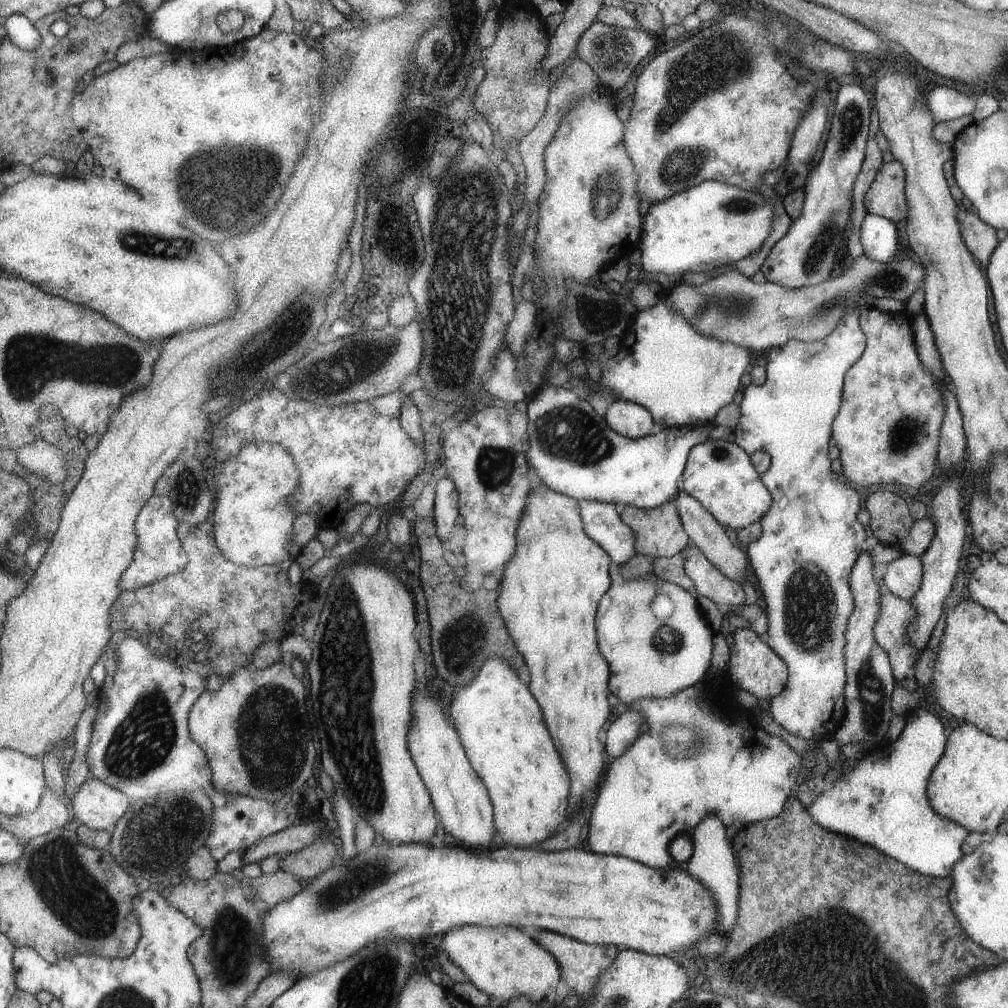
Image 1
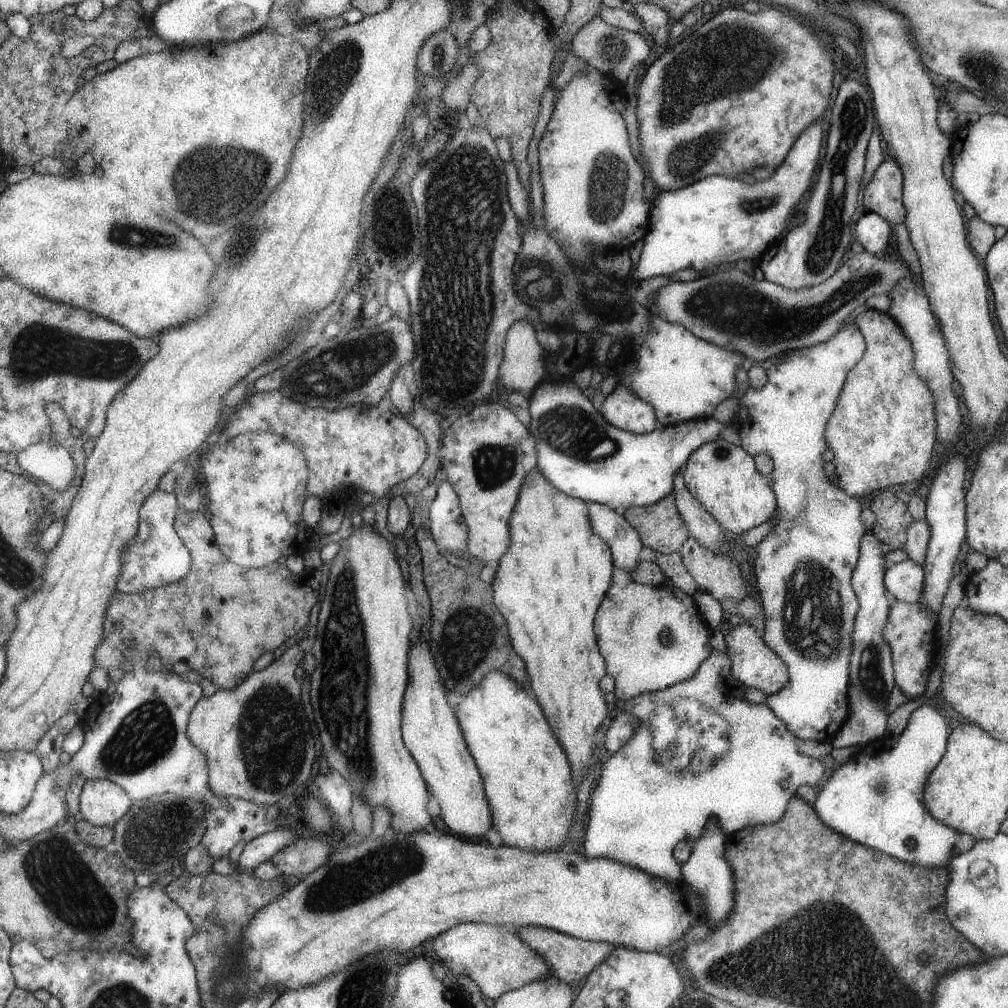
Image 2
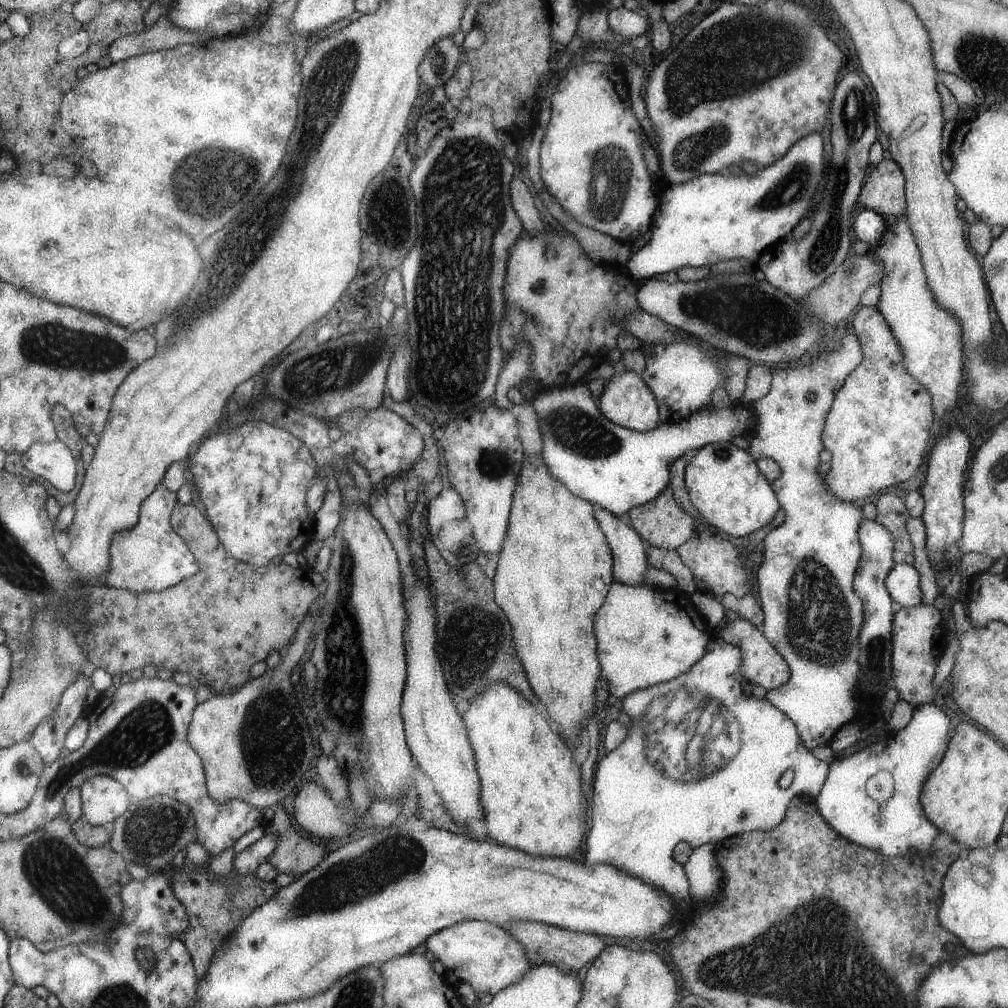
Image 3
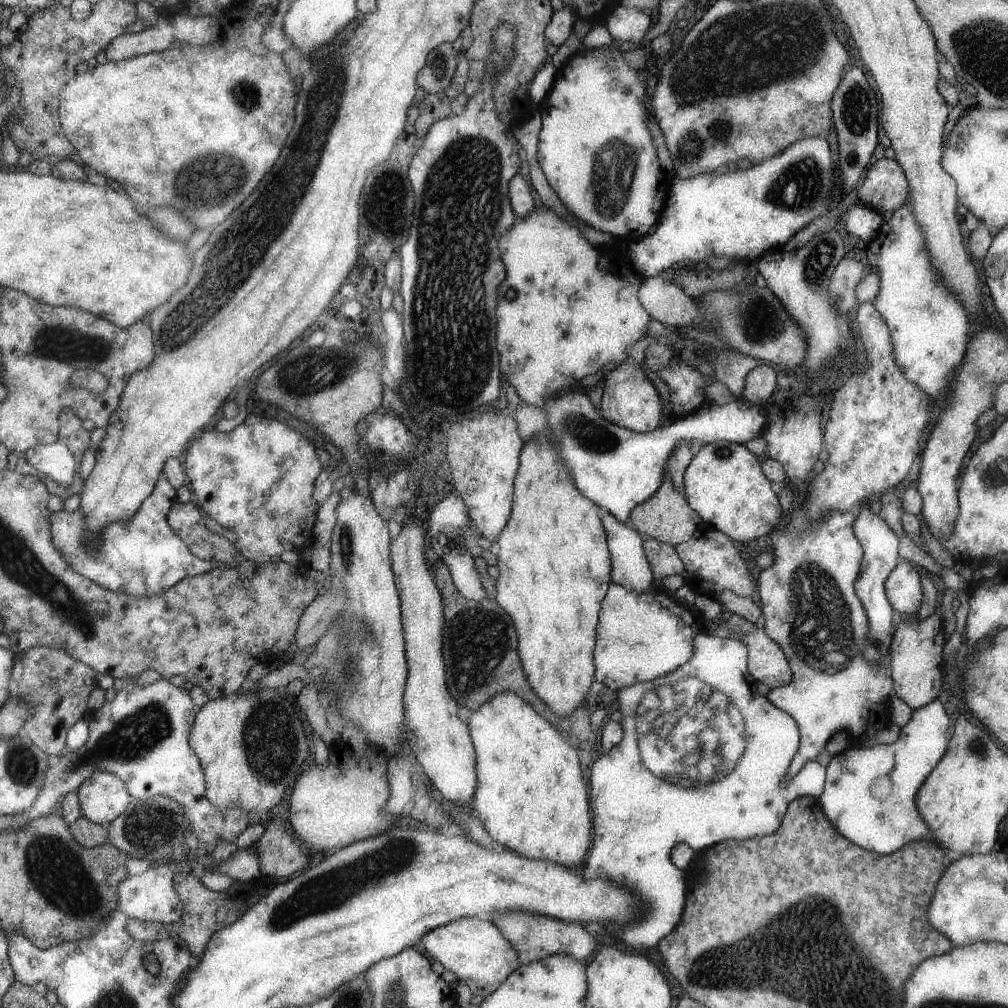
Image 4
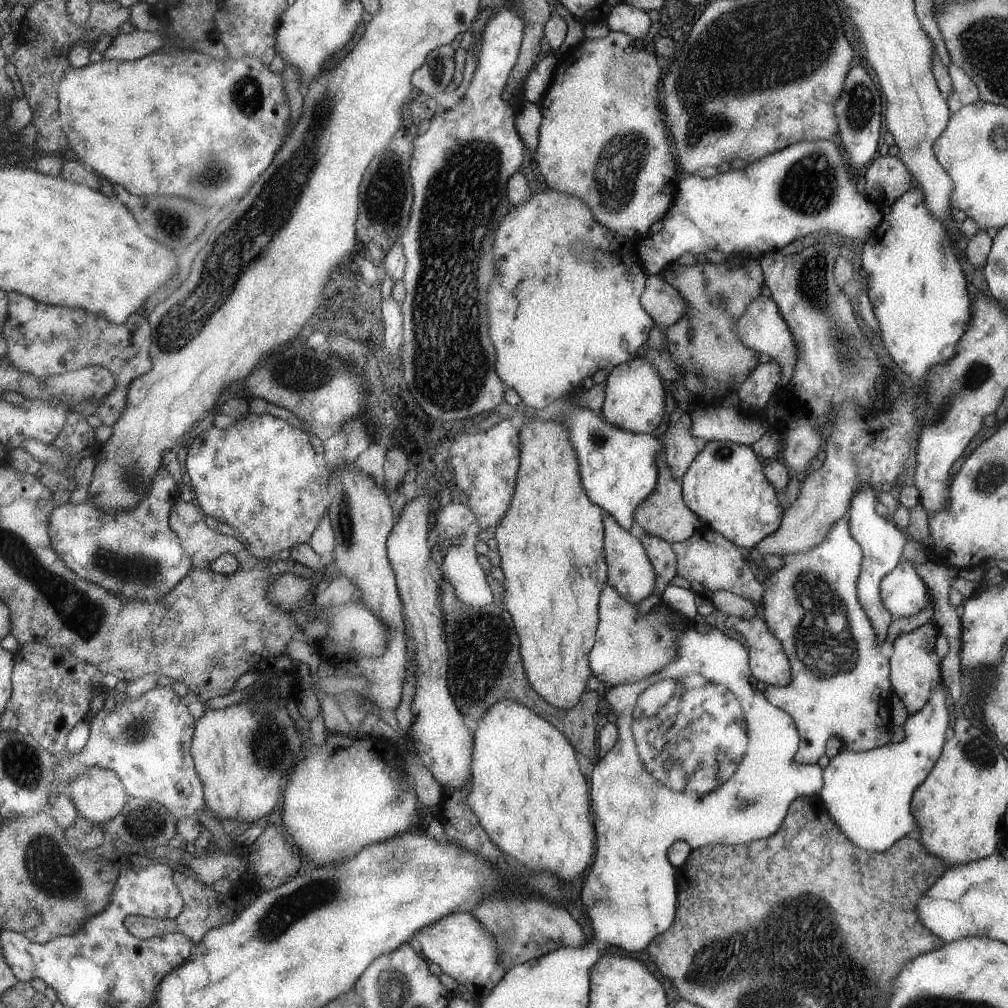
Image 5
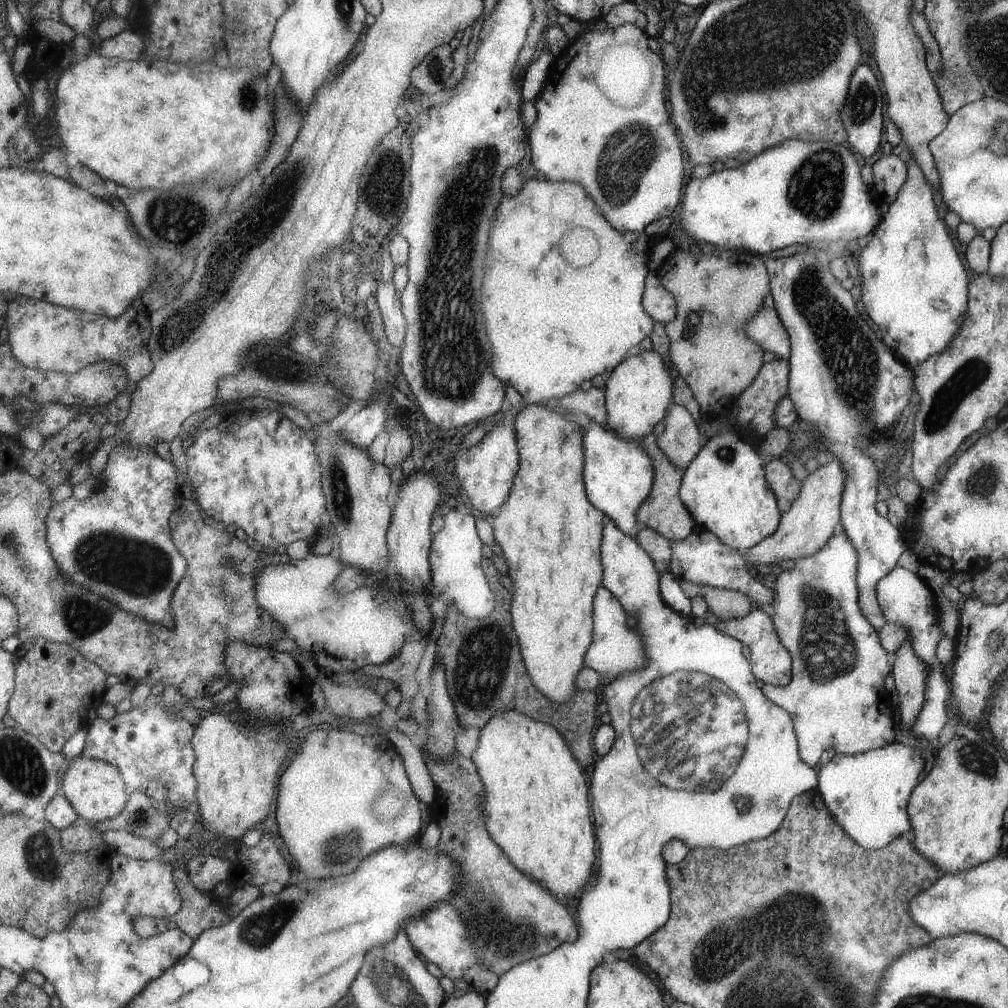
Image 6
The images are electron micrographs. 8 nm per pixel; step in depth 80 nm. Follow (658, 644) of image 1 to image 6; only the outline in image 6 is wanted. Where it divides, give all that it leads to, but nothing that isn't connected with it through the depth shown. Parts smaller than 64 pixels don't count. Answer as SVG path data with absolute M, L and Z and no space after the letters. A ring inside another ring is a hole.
M599 586L593 600L592 642L583 658L584 666L601 674L599 686L617 678L623 672L635 672L649 664L649 658L647 658L647 652L643 646L643 638L641 638L639 630L629 629L625 626L626 618L627 614L625 614L622 604L607 588Z

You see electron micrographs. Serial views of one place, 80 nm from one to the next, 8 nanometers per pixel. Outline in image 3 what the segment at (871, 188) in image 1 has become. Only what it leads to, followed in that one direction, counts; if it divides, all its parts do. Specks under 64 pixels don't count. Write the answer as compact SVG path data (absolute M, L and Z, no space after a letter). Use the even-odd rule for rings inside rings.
M893 159L880 160L859 191L858 208L879 211L884 216L900 217L905 214L905 175Z

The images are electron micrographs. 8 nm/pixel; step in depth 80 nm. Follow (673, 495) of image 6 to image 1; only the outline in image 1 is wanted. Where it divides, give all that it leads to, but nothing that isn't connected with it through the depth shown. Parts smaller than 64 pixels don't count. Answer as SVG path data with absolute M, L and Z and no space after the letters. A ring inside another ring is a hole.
M672 500L648 509L631 505L622 509L622 521L634 531L635 549L641 554L653 558L670 557L688 544L688 534L681 528Z

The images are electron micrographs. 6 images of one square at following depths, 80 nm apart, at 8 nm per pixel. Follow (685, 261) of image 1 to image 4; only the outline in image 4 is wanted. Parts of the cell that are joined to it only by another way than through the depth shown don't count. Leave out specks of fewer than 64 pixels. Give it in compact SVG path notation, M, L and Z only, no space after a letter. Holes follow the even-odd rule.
M809 137L745 170L673 178L657 228L633 244L627 243L627 260L644 279L676 267L681 260L696 264L711 256L726 256L733 262L758 261L763 252L781 249L797 230L829 211L825 200L833 186L831 170L827 142Z

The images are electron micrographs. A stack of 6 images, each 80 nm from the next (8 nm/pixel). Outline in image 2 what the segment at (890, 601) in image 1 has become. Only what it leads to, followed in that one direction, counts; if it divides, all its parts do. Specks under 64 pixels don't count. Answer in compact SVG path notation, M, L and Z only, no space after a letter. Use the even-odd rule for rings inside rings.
M893 600L890 613L887 613L882 635L891 647L891 654L894 657L895 684L909 701L919 699L925 692L925 680L929 675L933 650L937 647L936 638L933 638L935 621L937 615L919 602L909 604Z

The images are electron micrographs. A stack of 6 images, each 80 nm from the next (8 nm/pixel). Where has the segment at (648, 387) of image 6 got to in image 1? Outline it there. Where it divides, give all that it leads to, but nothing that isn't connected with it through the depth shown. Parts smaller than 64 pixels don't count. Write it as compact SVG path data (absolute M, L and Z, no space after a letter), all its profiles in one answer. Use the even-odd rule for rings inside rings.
M614 398L606 408L604 418L611 430L625 435L628 439L634 439L651 434L651 415L639 403Z

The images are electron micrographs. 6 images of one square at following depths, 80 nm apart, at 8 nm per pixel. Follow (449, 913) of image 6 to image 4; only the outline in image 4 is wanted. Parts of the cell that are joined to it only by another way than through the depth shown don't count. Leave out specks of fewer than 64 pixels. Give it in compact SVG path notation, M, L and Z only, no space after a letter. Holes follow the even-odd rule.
M477 917L456 918L446 925L438 926L437 929L422 934L418 946L423 948L433 961L440 962L444 970L451 970L459 984L468 986L477 1001L493 993L519 966L518 954L511 942L503 938L503 934L491 924L491 920L483 921Z

